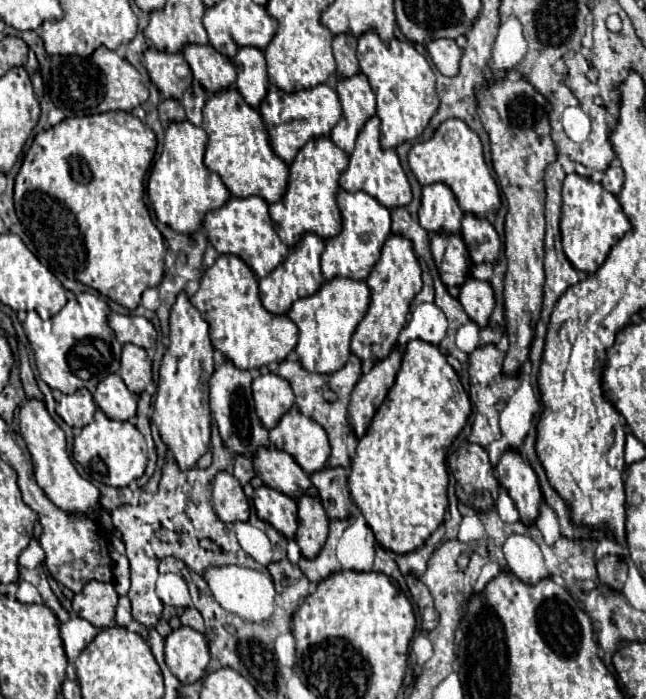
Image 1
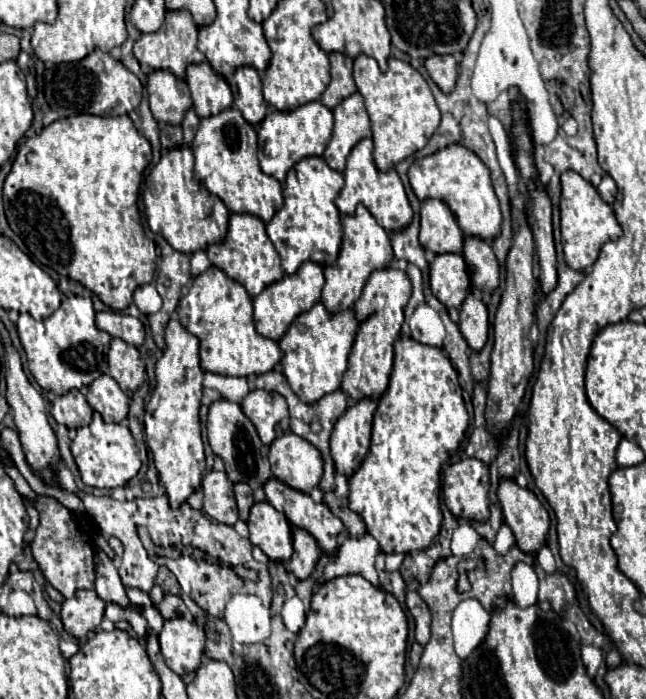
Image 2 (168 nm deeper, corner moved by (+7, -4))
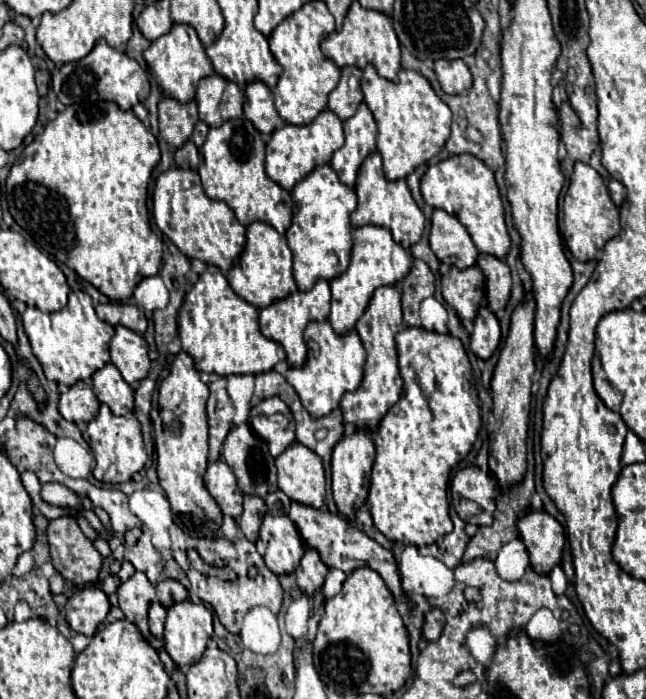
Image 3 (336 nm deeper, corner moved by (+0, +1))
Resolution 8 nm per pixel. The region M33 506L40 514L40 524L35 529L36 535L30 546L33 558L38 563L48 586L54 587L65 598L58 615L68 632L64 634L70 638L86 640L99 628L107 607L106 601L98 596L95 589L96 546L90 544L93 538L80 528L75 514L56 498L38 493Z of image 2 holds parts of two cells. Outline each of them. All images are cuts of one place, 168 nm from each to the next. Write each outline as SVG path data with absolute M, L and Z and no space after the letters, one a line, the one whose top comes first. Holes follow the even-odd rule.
M38 493L33 506L40 514L40 524L35 529L36 535L30 547L48 586L54 587L65 599L73 597L77 590L95 589L96 546L90 544L93 538L80 528L75 514L56 498Z
M96 589L77 590L73 597L64 600L61 613L66 636L86 640L93 631L99 628L104 618L107 603L102 600Z

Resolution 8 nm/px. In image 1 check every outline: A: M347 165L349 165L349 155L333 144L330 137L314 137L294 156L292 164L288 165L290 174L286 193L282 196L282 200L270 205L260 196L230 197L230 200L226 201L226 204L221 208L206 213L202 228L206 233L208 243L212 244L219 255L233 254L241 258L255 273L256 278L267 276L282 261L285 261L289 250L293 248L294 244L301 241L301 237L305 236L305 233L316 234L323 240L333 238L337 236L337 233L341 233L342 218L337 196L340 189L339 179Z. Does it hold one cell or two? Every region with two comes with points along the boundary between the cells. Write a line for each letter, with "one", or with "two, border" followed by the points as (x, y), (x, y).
A: two, border (270, 205), (268, 207), (268, 214), (272, 221), (272, 226), (278, 237), (290, 248)

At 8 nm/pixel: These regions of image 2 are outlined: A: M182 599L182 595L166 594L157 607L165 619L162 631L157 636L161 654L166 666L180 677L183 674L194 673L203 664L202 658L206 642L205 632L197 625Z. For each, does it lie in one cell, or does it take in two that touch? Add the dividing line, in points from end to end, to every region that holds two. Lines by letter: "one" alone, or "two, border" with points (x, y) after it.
A: two, border (165, 620), (172, 617), (185, 617), (188, 620), (193, 620)

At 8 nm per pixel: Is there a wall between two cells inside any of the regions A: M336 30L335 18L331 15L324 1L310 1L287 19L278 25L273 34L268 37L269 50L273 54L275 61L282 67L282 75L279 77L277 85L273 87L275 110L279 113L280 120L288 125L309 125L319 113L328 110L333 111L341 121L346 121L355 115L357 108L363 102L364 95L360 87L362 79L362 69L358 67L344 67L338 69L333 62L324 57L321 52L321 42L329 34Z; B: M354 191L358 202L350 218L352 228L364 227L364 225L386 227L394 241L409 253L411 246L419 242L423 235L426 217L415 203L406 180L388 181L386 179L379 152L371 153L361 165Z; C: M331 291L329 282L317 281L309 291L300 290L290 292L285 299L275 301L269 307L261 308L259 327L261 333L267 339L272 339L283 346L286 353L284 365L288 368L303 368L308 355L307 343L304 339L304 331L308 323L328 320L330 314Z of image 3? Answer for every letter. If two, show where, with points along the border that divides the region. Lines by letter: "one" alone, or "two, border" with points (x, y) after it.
A: two, border (340, 69), (338, 82), (327, 97), (328, 109)
B: one
C: one

